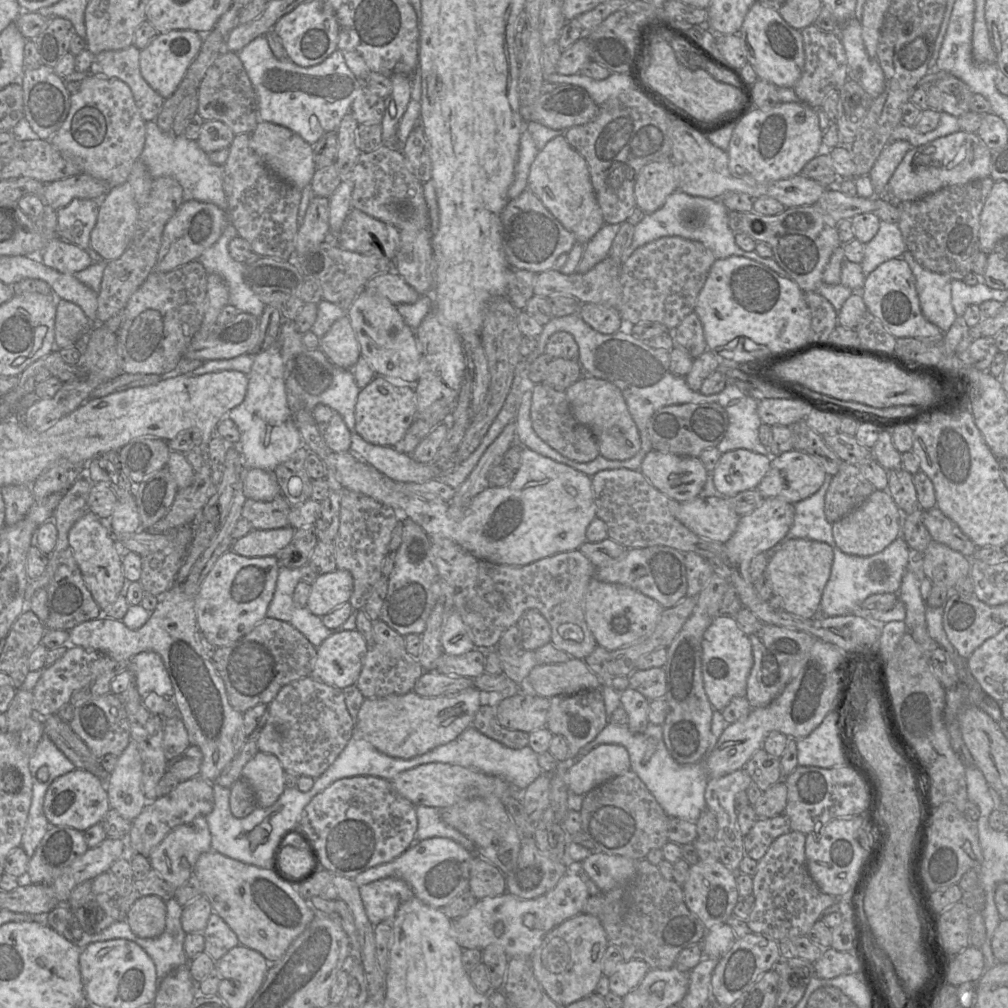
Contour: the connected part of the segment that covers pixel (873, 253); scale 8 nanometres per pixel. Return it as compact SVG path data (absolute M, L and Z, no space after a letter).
M880 221L877 234L865 244L864 258L860 263L864 275L867 277L888 260L901 258L906 250L898 225Z

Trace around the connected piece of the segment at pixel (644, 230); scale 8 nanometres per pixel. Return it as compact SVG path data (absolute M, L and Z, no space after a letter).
M676 190L667 197L664 205L651 214L645 214L643 219L634 226L631 244L622 254L621 261L625 262L639 247L662 237L677 236L684 239L697 241L710 249L716 259L725 259L730 256L741 256L761 263L781 277L790 278L773 258L764 258L755 251L744 251L735 242L735 234L728 224L729 210L720 199L710 199L699 196L691 196L680 190Z

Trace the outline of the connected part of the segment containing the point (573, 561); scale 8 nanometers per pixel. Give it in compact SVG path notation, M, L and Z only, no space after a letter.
M430 536L433 564L438 575L454 589L454 611L458 612L469 628L475 648L490 650L496 648L502 634L516 625L519 618L529 609L538 610L551 627L551 642L571 657L585 659L597 646L584 616L584 597L596 567L579 549L560 552L539 559L524 566L495 564L476 558L452 540Z

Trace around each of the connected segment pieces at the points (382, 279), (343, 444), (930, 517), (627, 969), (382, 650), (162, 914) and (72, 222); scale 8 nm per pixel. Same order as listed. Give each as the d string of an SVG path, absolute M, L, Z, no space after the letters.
M396 272L379 273L368 280L365 289L374 289L394 305L414 304L420 295Z
M318 404L311 411L320 435L333 452L349 451L350 432L342 416L329 406Z
M939 508L924 510L922 521L932 540L944 544L971 559L978 547Z
M632 959L620 962L609 977L610 992L623 998L638 987L649 970L650 967L643 960Z
M380 619L373 621L372 627L373 644L363 658L362 669L355 685L365 698L380 698L391 694L403 695L413 691L424 669L418 660L406 651L404 636Z
M156 895L137 899L126 916L132 932L140 938L157 938L166 927L166 901Z
M75 198L57 210L56 235L84 250L90 248L90 235L97 222L99 204L99 200Z

